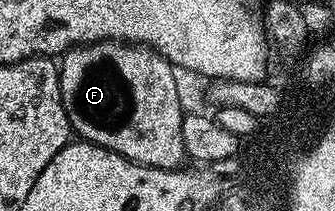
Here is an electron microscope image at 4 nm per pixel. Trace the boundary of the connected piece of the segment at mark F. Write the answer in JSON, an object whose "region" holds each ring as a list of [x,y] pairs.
{"region":[[[99,40],[96,44],[79,44],[62,53],[59,65],[59,85],[65,114],[72,129],[88,144],[121,154],[126,160],[150,168],[181,168],[188,159],[185,138],[181,138],[181,122],[185,115],[179,97],[176,69],[159,52],[141,44],[125,44],[117,40]]]}

